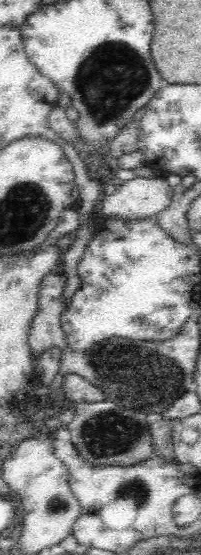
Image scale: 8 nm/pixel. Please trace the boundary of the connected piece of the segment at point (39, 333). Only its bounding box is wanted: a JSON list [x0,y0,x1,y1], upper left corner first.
[29,270,67,358]

